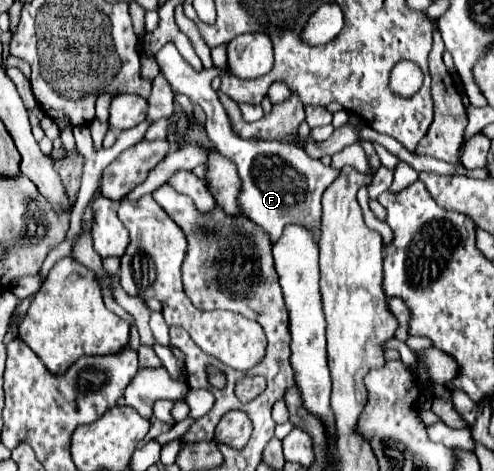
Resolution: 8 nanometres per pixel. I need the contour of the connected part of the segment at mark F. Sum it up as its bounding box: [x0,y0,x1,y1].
[156,43,336,243]

